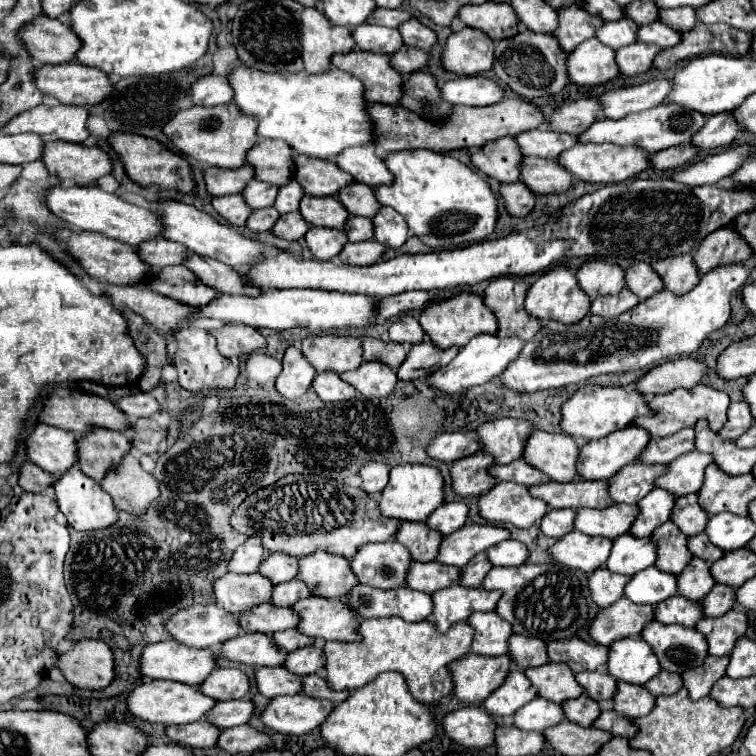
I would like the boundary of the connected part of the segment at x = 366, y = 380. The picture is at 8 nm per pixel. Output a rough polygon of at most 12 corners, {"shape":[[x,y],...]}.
{"shape":[[384,363],[340,375],[364,397],[386,397],[398,377]]}

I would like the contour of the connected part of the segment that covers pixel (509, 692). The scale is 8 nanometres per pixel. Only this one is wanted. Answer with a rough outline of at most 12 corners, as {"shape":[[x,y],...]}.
{"shape":[[520,669],[482,703],[490,715],[512,715],[536,699]]}

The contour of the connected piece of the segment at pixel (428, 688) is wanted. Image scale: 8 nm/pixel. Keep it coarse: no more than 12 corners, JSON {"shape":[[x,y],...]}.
{"shape":[[368,619],[354,643],[324,645],[326,683],[366,685],[404,675],[426,705],[452,693],[446,665],[470,651],[456,623]]}

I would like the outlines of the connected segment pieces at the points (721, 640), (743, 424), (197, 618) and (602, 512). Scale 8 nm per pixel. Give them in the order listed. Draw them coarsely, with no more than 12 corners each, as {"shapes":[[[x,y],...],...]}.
{"shapes":[[[734,607],[700,619],[710,655],[730,655],[746,631],[746,611]],[[730,403],[722,439],[738,439],[750,425],[748,403]],[[192,605],[166,623],[174,641],[212,647],[240,633],[220,605]],[[638,505],[576,509],[576,531],[614,539],[628,533]]]}

